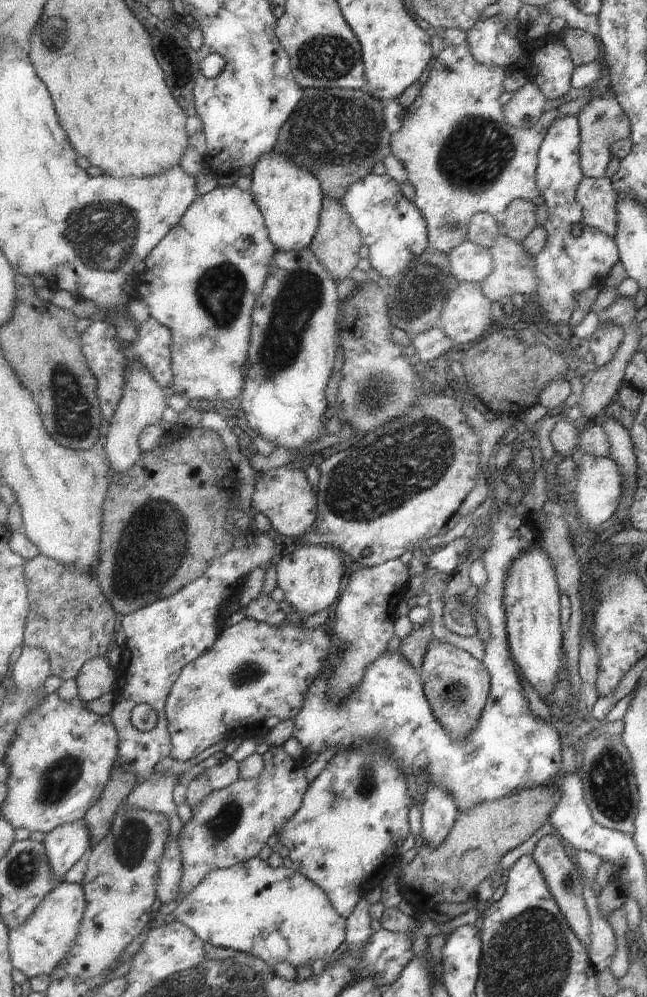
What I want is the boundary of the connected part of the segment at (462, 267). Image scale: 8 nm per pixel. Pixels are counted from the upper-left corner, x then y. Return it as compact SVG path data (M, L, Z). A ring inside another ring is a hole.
M463 241L448 254L452 274L460 281L483 282L494 271L489 247Z

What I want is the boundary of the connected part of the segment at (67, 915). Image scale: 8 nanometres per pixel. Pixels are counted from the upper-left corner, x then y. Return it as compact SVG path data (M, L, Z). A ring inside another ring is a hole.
M69 881L59 884L48 894L25 926L10 932L10 955L14 968L20 970L29 980L55 973L63 961L72 957L72 950L79 940L85 909L87 902L83 885Z

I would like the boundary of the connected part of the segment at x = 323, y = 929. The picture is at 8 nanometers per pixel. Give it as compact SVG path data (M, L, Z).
M257 857L209 873L174 913L176 920L190 926L205 942L255 955L273 968L277 963L289 963L295 967L325 960L344 944L348 932L348 919L339 914L329 895L317 883L292 866L271 868L265 860Z

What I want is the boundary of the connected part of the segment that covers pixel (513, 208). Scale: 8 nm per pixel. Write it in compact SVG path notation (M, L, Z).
M513 201L501 217L507 236L522 243L538 227L535 212L537 205L532 201Z

